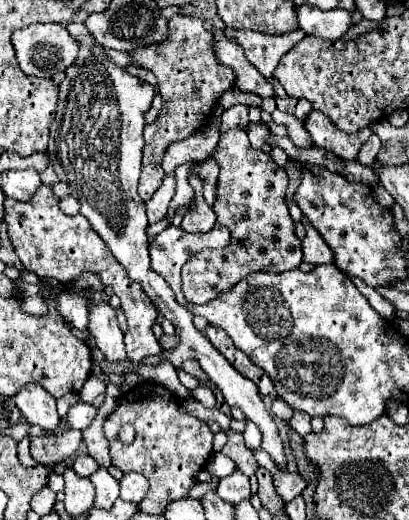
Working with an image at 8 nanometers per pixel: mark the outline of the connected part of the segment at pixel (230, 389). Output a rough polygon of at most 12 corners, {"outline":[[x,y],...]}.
{"outline":[[96,44],[58,86],[48,156],[80,214],[170,320],[176,348],[262,430],[256,384],[150,268],[136,188],[154,88]]}

